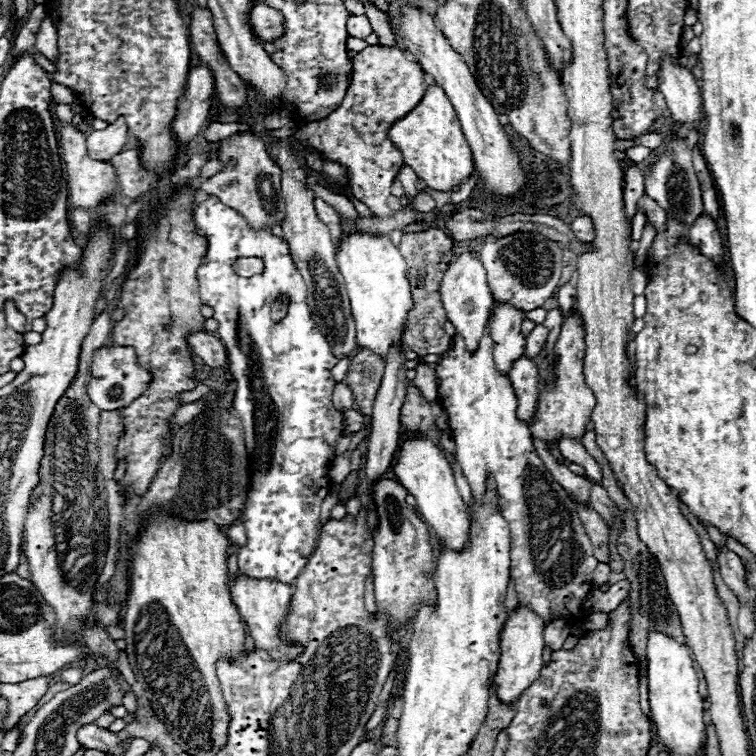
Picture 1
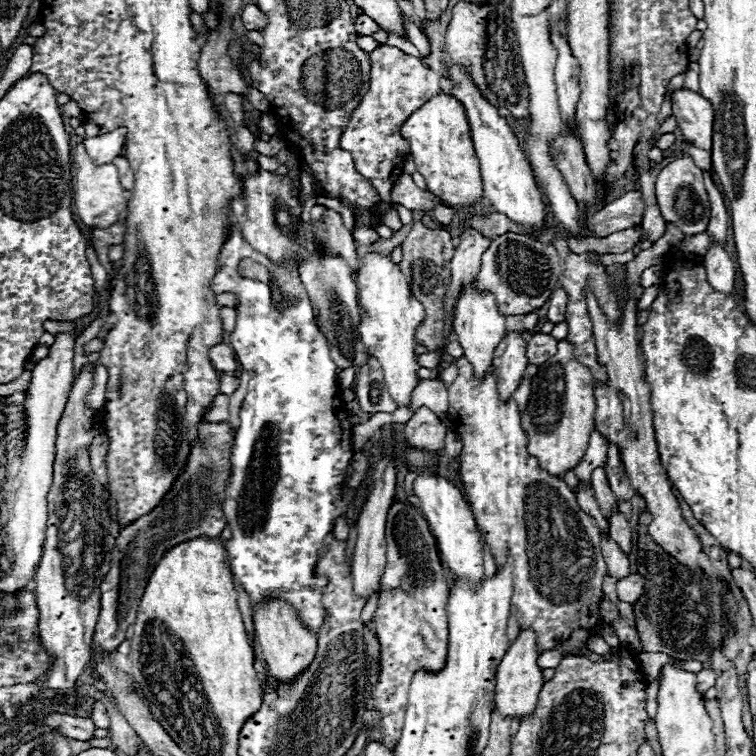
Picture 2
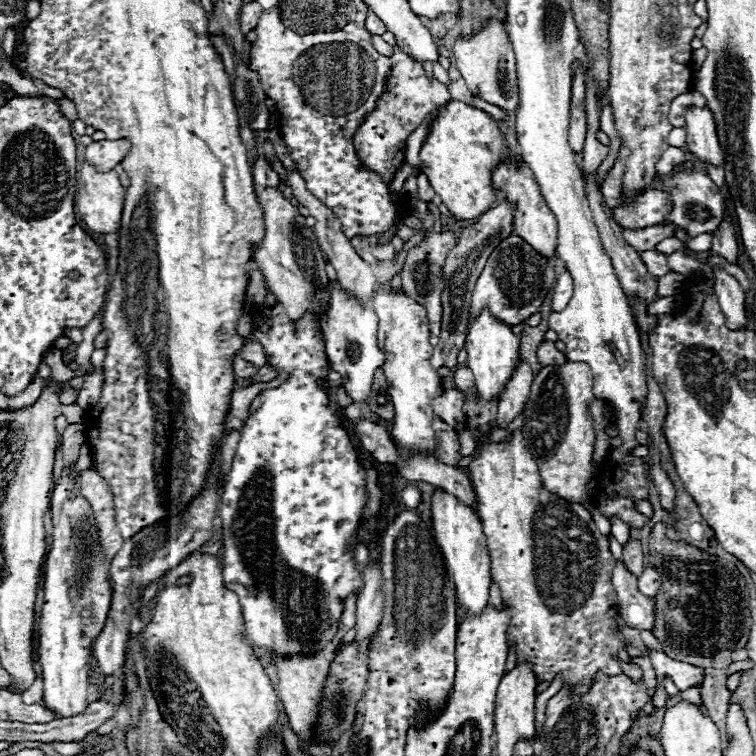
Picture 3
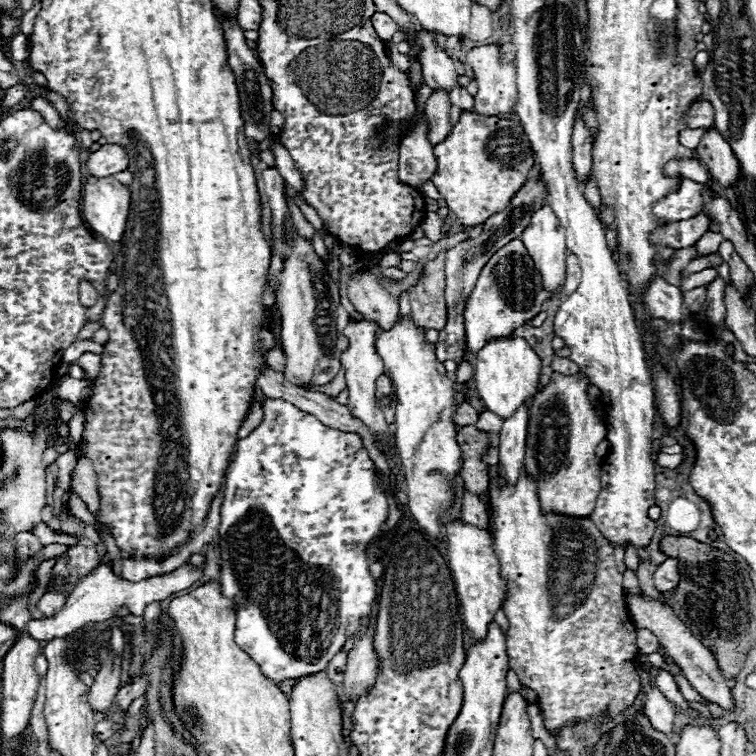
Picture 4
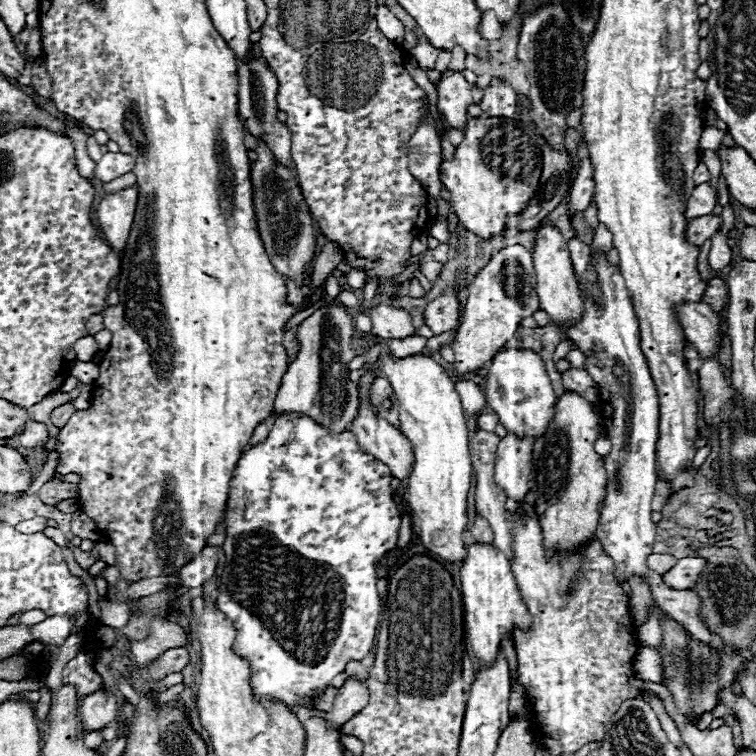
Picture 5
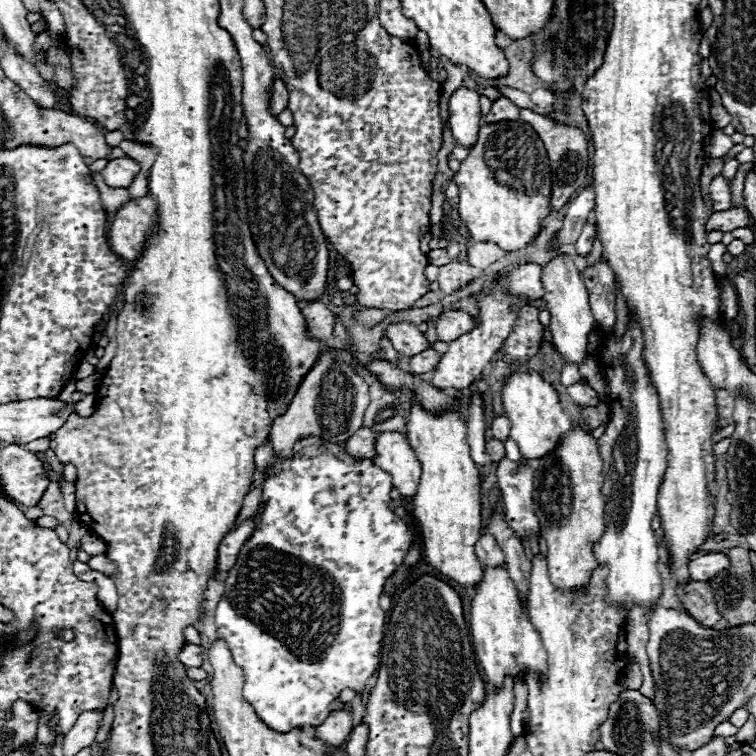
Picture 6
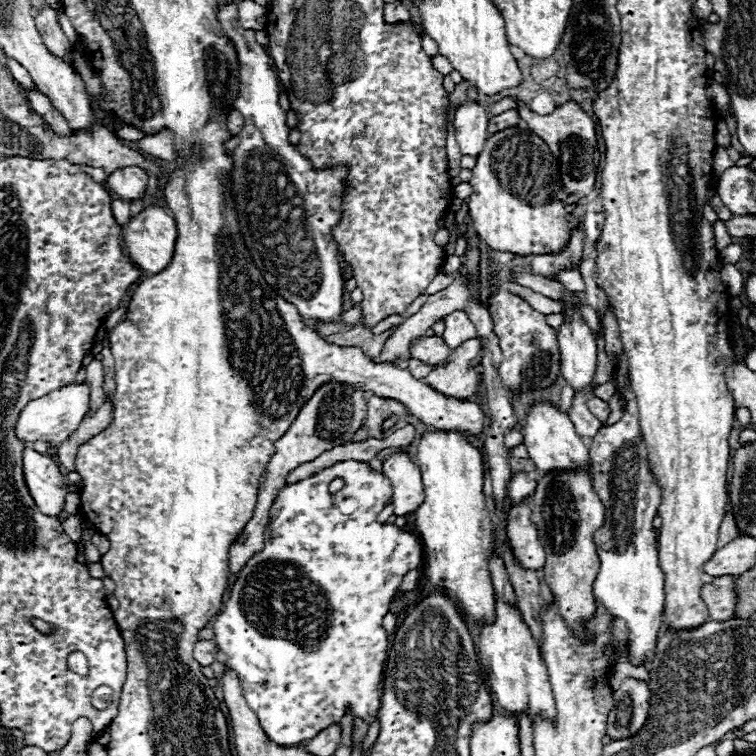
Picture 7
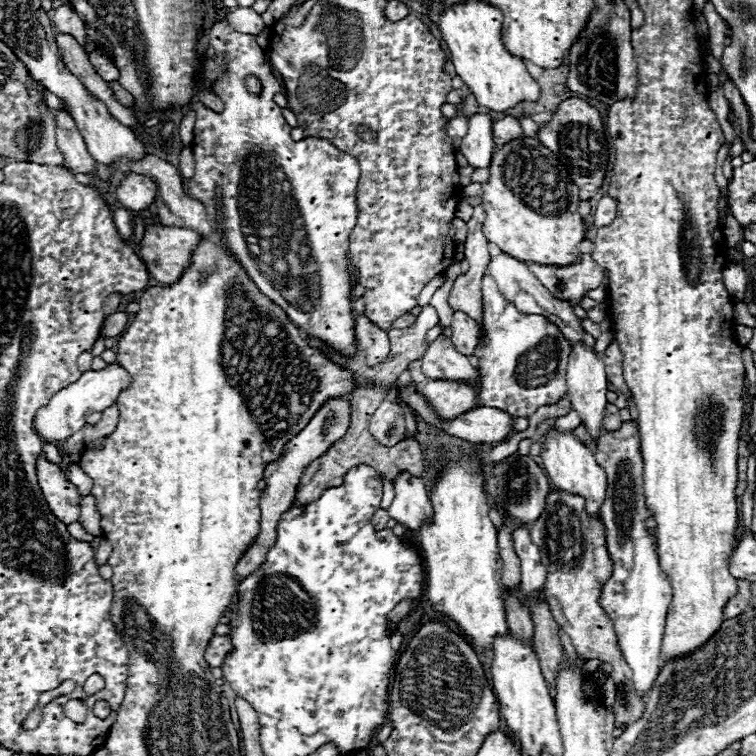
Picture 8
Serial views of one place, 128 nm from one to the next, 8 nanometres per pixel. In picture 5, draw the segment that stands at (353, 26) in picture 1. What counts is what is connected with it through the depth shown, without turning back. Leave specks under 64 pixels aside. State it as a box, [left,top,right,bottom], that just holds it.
[376,6,406,42]

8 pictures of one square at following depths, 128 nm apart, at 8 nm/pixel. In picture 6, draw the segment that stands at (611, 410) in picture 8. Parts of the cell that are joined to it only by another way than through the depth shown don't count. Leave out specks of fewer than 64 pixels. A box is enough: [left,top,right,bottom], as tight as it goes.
[566,384,600,406]

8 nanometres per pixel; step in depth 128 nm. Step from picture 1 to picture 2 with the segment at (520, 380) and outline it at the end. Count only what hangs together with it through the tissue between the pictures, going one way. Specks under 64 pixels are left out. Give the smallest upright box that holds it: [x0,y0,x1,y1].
[514,376,530,412]

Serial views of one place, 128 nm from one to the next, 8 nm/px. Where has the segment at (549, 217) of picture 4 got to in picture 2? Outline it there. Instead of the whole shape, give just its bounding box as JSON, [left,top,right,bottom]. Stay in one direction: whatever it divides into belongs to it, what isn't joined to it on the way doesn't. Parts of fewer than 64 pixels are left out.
[450,66,546,232]

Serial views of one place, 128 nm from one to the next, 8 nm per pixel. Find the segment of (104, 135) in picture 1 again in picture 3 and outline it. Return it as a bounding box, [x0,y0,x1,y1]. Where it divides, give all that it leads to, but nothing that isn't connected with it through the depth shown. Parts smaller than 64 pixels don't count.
[86,138,130,172]

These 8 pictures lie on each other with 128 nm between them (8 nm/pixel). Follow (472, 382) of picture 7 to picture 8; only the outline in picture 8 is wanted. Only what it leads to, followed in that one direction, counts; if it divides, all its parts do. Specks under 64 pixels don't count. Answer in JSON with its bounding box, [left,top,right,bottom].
[422,380,476,420]

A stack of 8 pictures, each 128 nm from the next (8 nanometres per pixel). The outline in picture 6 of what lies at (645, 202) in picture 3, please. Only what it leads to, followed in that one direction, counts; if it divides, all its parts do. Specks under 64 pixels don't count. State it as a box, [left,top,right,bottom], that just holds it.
[710,174,732,210]

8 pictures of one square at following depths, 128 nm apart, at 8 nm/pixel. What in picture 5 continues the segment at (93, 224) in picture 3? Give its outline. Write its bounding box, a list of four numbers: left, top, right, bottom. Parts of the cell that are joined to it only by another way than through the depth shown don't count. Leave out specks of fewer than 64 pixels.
[96,188,138,250]

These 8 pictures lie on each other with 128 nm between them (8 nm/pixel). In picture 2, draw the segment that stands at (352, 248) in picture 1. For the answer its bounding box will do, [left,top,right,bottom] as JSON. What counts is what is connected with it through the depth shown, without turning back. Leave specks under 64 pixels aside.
[356,254,424,406]

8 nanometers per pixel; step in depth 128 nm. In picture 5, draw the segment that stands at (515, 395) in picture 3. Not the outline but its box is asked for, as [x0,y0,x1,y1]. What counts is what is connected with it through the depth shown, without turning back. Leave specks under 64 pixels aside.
[494,434,532,504]

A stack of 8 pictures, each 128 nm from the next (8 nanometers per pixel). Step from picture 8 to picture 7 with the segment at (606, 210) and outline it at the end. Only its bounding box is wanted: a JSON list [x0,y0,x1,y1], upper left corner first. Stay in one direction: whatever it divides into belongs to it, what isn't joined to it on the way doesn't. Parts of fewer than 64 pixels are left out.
[584,212,604,242]

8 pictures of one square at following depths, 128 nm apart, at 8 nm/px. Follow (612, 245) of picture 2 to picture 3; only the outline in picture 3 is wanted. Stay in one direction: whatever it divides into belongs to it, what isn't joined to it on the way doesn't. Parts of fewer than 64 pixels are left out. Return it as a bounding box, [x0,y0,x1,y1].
[624,224,680,252]

